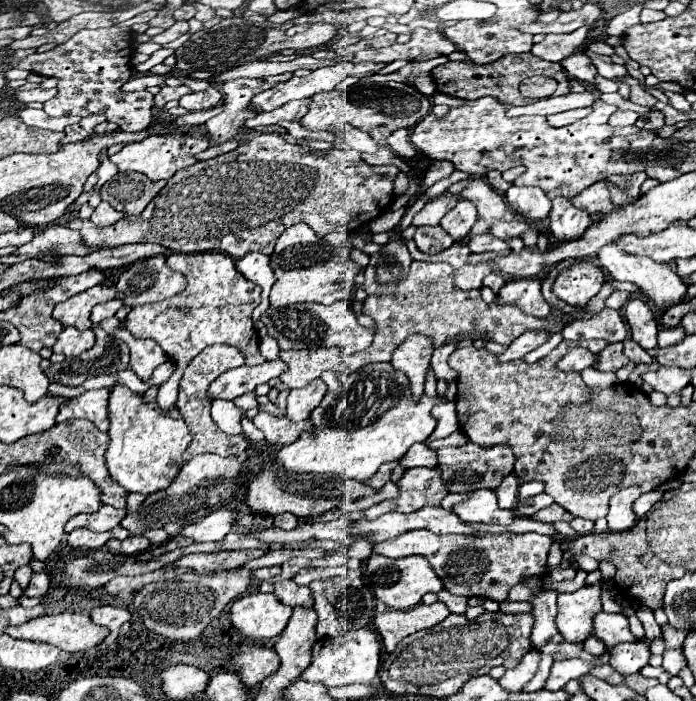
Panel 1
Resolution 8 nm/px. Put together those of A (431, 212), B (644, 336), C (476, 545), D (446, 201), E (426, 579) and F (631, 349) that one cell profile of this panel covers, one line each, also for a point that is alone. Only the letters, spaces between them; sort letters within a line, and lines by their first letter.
A D
B
C
E
F

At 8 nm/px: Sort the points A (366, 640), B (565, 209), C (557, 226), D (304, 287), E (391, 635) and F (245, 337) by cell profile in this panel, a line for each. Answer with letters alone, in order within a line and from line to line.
A
B C
D
E
F

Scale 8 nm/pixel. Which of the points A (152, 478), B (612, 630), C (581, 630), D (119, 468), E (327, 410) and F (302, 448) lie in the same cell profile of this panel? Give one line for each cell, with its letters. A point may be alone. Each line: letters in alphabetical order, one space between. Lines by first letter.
A D
B
C
E F

